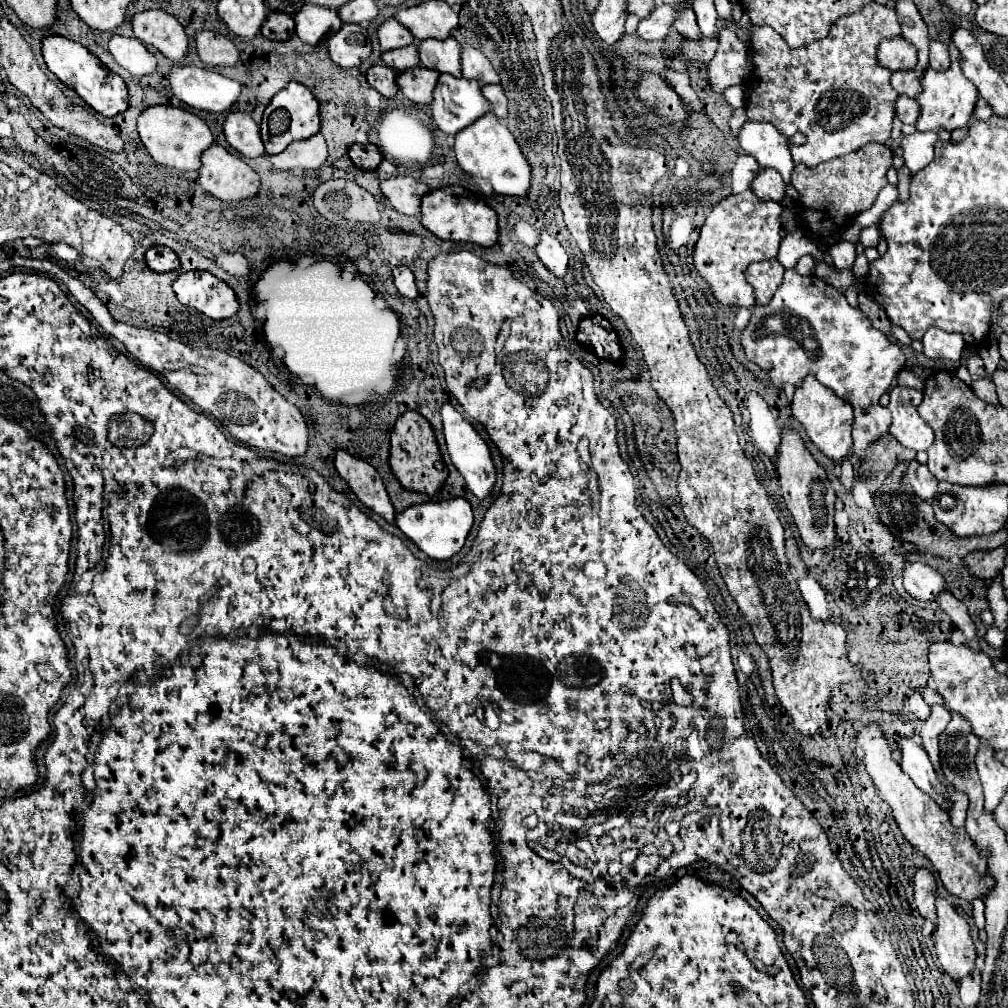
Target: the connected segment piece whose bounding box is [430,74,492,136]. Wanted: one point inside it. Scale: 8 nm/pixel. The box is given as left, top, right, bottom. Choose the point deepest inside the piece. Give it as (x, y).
(466, 94)

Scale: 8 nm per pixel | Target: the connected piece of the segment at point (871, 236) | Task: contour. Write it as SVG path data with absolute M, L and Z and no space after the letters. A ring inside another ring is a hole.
M866 226L866 228L860 230L860 244L862 246L866 246L866 248L876 246L878 240L880 240L880 232L878 232L876 226Z

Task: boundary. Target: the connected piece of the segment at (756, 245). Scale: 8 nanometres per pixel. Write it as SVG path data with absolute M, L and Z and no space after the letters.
M750 188L720 200L708 214L700 230L700 240L694 248L694 266L710 284L710 292L720 306L738 308L754 304L754 290L744 280L744 272L748 264L768 260L778 254L782 240L780 214L782 206L778 202L760 202L760 198L756 198Z

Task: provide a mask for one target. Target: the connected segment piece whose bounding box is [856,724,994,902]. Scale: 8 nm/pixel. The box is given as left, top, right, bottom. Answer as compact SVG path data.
M878 724L864 726L862 732L858 732L858 736L856 736L856 744L862 748L866 772L870 774L872 782L876 784L880 796L890 804L900 832L914 848L918 848L932 862L932 866L934 866L934 870L938 870L946 890L952 892L954 896L958 896L962 900L970 900L970 902L974 898L984 898L988 888L992 888L992 884L994 884L994 880L990 876L986 876L986 858L978 854L978 850L974 848L974 842L966 834L966 830L964 828L954 830L948 814L900 770L900 764L892 756L892 748L890 748L888 738L884 736L884 730Z

